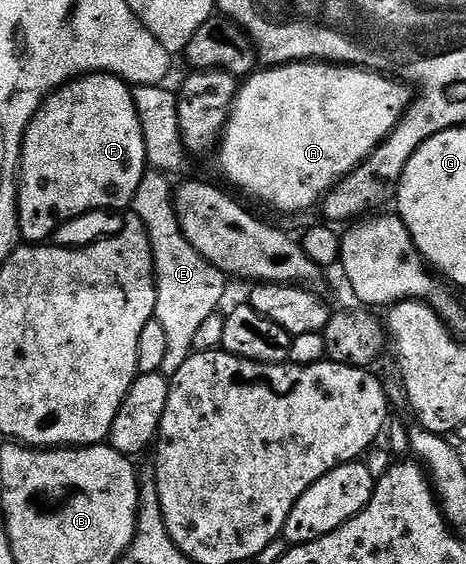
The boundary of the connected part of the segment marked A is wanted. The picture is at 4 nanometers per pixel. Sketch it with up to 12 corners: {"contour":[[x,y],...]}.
{"contour":[[308,60],[240,85],[219,170],[316,209],[390,137],[410,85]]}

